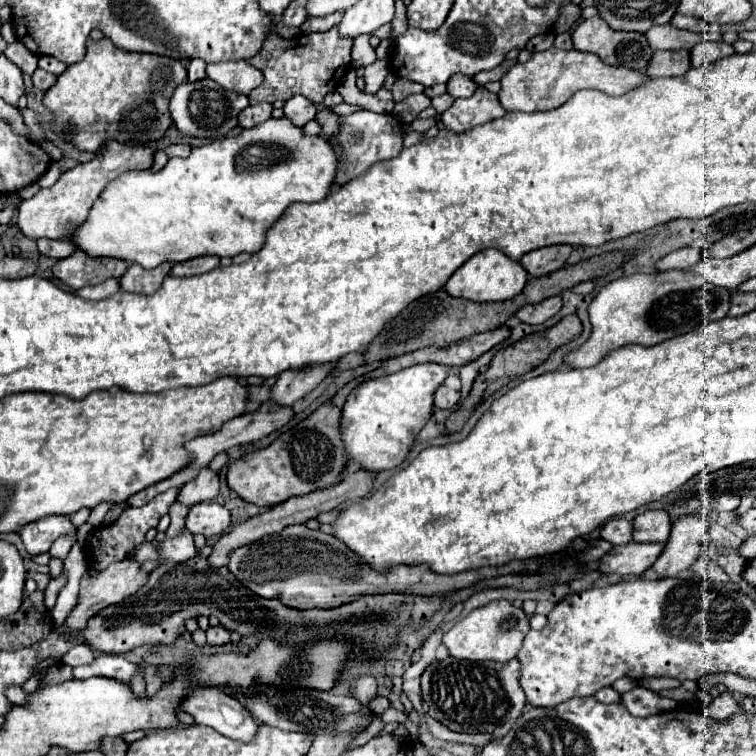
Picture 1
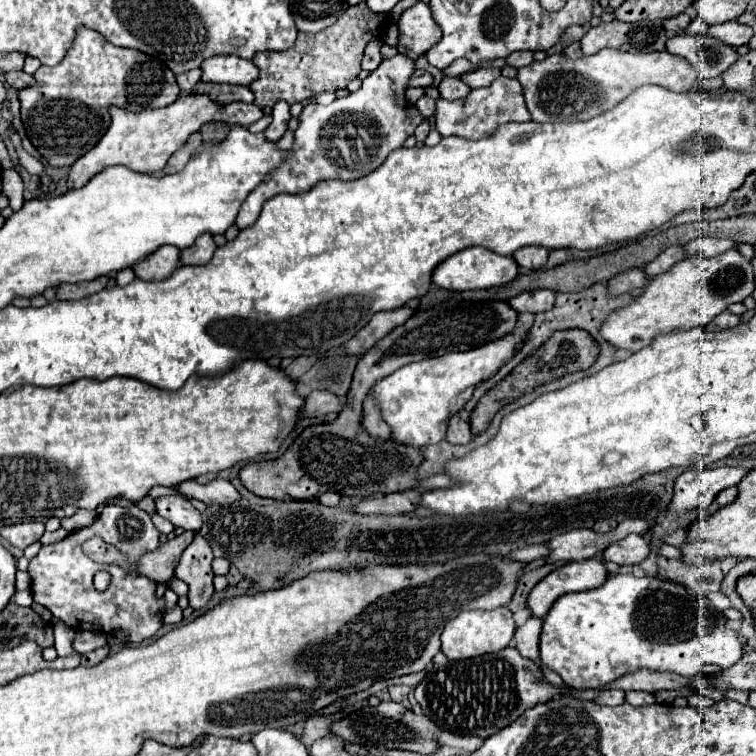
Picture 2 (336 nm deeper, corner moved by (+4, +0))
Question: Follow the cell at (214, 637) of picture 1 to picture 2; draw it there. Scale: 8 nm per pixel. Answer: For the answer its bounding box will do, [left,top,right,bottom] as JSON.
[175,535,213,609]

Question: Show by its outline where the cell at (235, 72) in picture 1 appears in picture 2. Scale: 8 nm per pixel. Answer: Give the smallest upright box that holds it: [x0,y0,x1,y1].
[201,55,259,85]

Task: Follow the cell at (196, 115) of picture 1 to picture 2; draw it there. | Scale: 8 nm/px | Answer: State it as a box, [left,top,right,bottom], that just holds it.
[193,83,253,105]

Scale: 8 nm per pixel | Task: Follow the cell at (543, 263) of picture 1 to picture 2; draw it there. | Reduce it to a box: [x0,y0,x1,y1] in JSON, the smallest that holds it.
[513,247,549,271]

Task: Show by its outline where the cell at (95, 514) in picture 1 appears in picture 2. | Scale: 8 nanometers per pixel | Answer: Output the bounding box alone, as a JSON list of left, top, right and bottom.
[61,509,97,533]

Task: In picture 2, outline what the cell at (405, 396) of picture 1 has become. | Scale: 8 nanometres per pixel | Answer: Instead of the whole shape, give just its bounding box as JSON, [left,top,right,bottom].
[371,333,523,447]

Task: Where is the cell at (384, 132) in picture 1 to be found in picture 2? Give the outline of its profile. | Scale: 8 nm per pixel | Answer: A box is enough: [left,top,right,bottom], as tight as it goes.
[235,53,423,229]

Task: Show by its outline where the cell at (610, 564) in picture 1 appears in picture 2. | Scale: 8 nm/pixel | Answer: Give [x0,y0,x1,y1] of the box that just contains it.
[527,557,607,619]

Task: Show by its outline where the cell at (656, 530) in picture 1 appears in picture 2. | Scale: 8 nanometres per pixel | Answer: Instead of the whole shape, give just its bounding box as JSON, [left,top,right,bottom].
[603,535,649,565]

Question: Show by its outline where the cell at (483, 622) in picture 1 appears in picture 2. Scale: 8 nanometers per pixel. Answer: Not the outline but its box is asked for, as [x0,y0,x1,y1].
[441,607,515,661]

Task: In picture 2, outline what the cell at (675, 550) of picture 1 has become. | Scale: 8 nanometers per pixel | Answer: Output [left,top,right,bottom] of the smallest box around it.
[671,467,747,513]

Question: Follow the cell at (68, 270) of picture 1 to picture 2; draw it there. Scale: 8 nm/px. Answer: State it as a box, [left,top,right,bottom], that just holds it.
[57,277,109,299]

